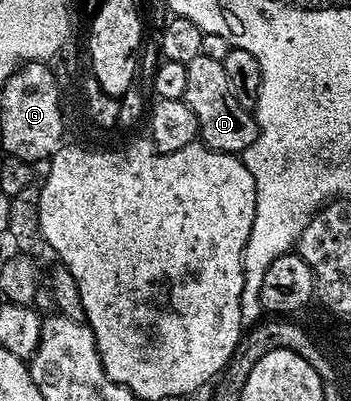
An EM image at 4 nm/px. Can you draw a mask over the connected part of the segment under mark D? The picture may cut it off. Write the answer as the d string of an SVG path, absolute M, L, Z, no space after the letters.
M200 55L187 62L186 67L183 100L191 108L193 115L197 115L198 140L207 148L216 149L218 153L243 154L251 146L253 139L257 139L259 128L254 112L237 103L237 95L233 95L233 91L229 89L223 62Z

